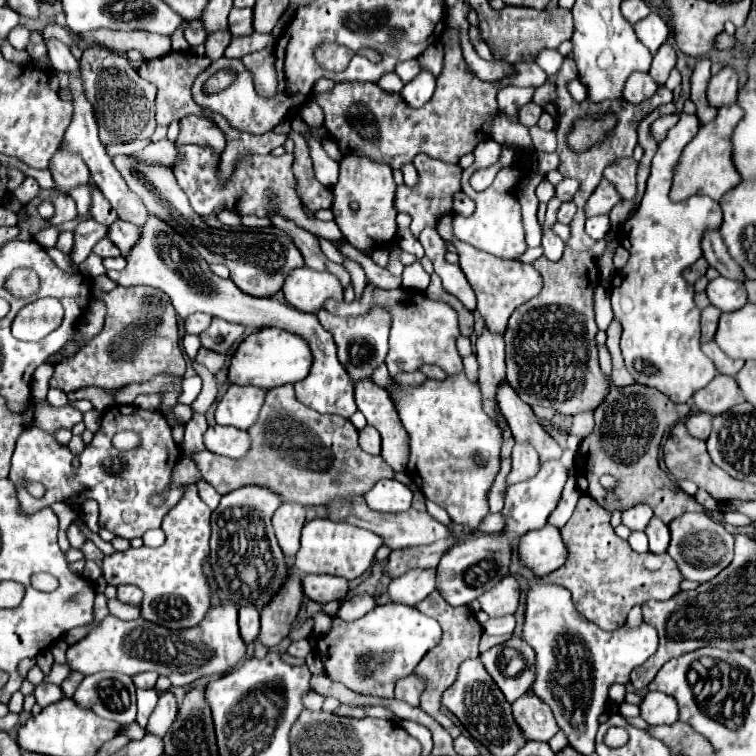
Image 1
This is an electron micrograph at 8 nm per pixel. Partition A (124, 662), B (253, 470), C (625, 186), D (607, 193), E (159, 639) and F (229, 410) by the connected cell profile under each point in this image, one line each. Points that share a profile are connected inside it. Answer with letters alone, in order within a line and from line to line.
A E
B
C
D
F

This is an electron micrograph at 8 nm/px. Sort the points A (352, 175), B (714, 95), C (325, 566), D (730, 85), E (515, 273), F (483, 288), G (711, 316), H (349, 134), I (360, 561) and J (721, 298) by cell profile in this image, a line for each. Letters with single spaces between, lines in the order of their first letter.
A
B D
C I
E F
G
H
J

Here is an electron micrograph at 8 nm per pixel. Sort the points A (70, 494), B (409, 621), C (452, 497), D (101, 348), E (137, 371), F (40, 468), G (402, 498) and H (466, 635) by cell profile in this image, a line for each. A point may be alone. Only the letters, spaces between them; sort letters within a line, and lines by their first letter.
A F
B
C
D E
G
H

